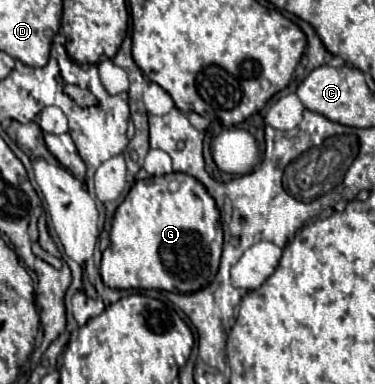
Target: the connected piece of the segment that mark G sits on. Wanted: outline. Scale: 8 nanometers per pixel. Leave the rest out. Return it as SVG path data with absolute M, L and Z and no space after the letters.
M170 173L136 181L114 213L110 245L102 252L99 272L104 285L112 289L160 289L192 293L210 285L218 273L222 255L220 211L206 187L192 175Z

